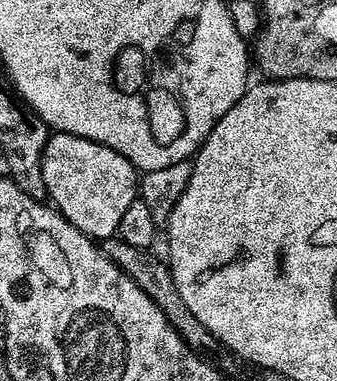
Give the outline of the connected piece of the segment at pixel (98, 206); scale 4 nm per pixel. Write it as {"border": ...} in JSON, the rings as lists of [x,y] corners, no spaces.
{"border":[[[54,132],[50,136],[41,156],[41,174],[48,200],[57,212],[94,239],[114,236],[119,219],[139,197],[139,173],[133,164],[119,151],[79,135]]]}

